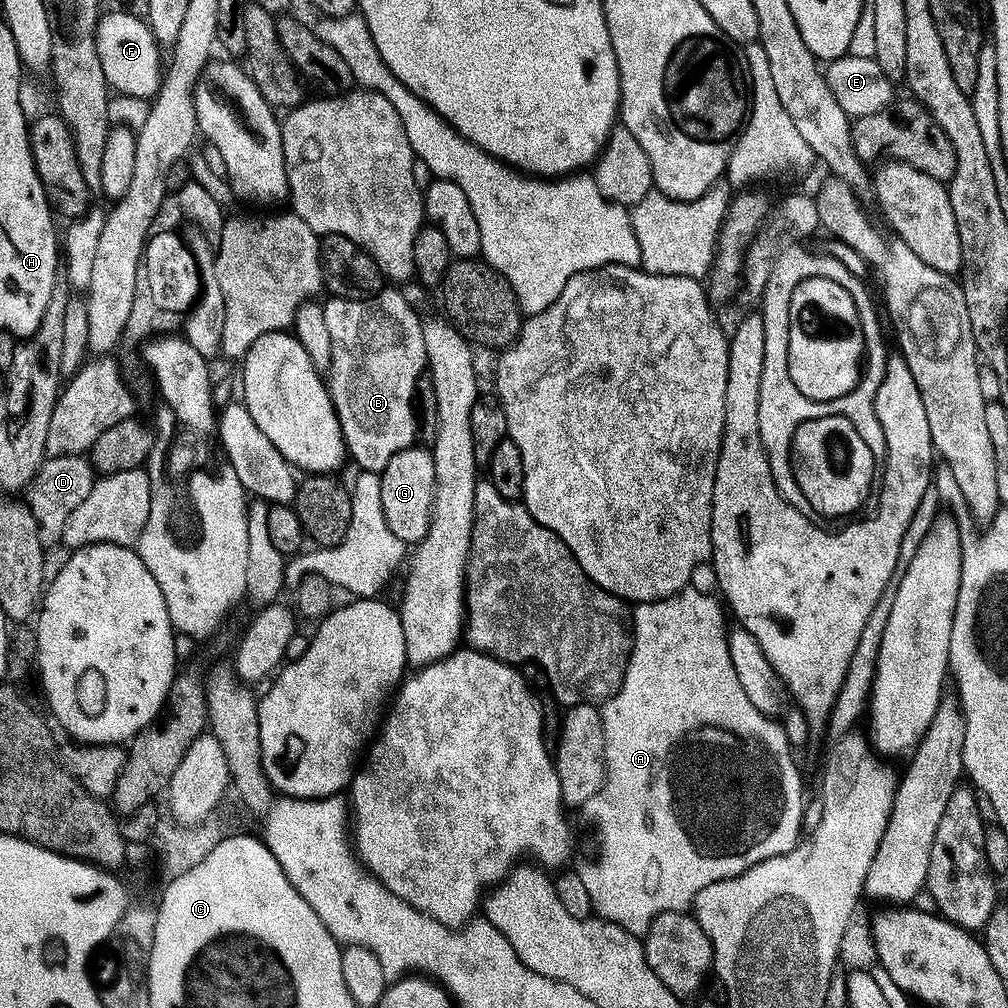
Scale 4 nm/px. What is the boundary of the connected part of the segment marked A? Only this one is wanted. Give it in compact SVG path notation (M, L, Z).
M685 590L667 600L651 600L649 604L636 604L631 613L632 621L632 653L626 666L626 674L615 696L603 701L600 717L604 727L604 784L594 794L590 811L592 824L600 835L600 853L596 860L578 868L578 874L590 894L593 913L599 919L609 920L620 928L626 929L630 935L640 938L648 931L652 920L663 912L678 912L687 909L692 899L706 886L719 880L734 878L742 874L750 866L762 862L766 858L774 858L786 854L796 847L801 839L800 823L804 820L804 784L800 781L800 768L796 765L794 749L786 738L783 727L773 717L764 716L754 710L750 698L742 691L738 682L738 674L734 674L734 666L728 653L728 637L723 620L725 613L704 592Z

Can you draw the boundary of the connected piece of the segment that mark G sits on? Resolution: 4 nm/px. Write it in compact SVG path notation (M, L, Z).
M413 446L394 454L390 462L386 462L383 472L379 473L382 486L382 512L386 514L386 524L405 546L415 546L422 538L426 538L426 530L430 530L432 521L432 503L436 497L436 471L431 451L424 446Z

